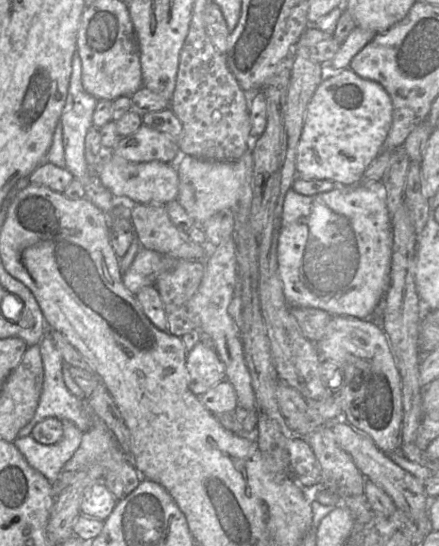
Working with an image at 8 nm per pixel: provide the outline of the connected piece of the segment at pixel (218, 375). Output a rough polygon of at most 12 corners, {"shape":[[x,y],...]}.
{"shape":[[210,344],[186,357],[189,390],[199,397],[226,379]]}

